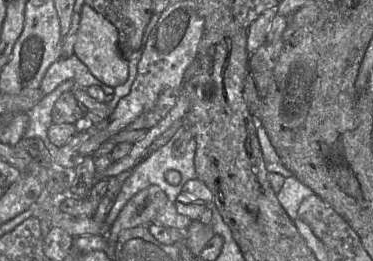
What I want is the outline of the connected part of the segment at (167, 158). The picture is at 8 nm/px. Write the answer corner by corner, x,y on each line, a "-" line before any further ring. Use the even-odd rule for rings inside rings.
183,126
165,145
155,150
153,153
146,155
144,159
136,164
136,166
132,169
129,178
122,185
115,202
106,216
106,224
108,226
112,226
125,204
141,190
151,185
157,185
166,194
169,202
173,203
176,201
177,196
182,192
183,185
191,179
196,179
194,167
194,157
196,152
195,139
192,138
190,140
188,143
188,150
186,150
182,156
174,156
173,153
173,145
175,140
177,140
185,130
188,129
185,129
185,126
-
170,170
176,170
181,174
181,181
178,185
172,185
166,180
166,173

